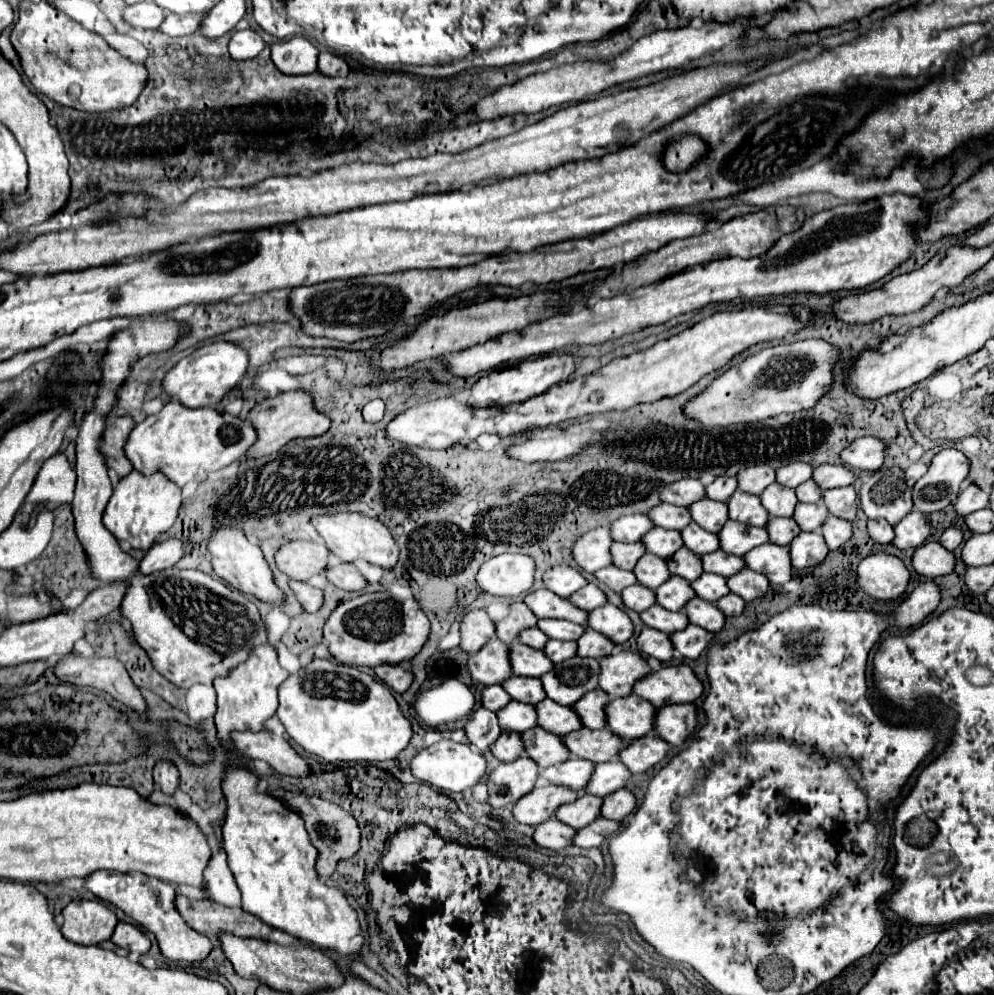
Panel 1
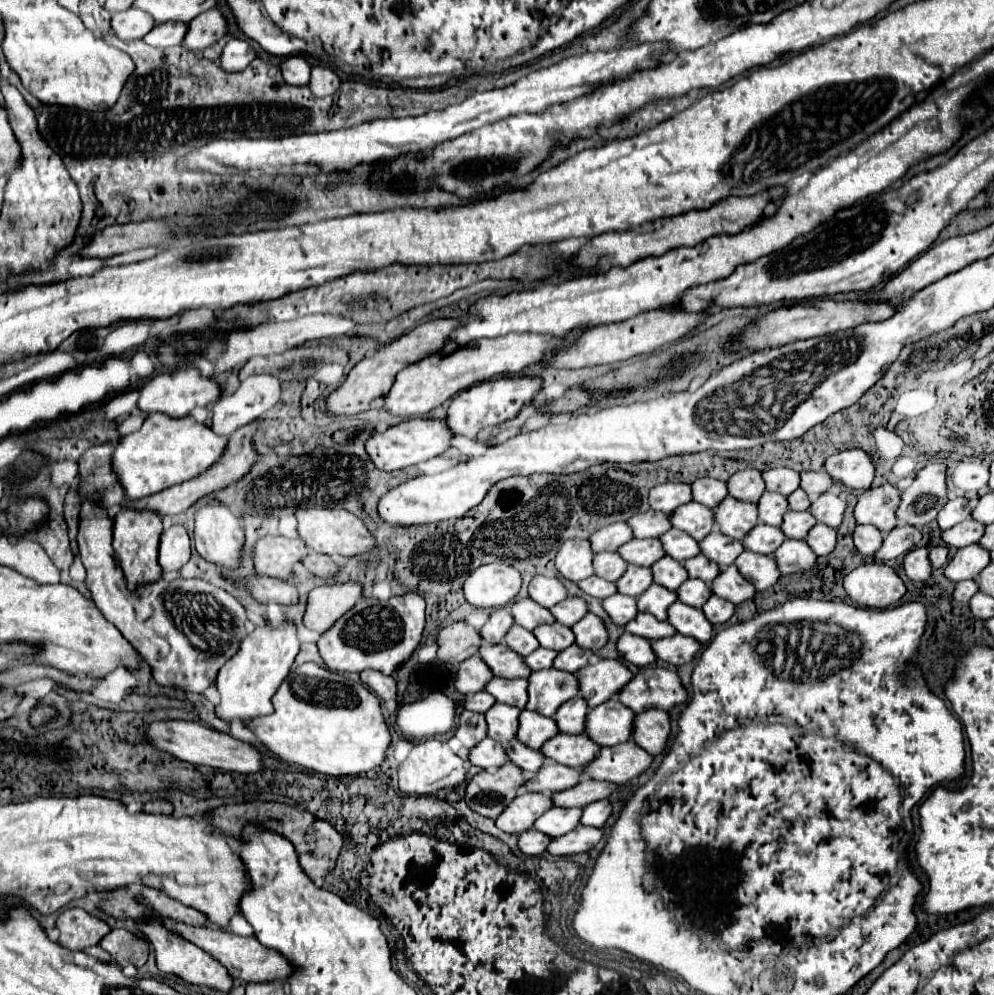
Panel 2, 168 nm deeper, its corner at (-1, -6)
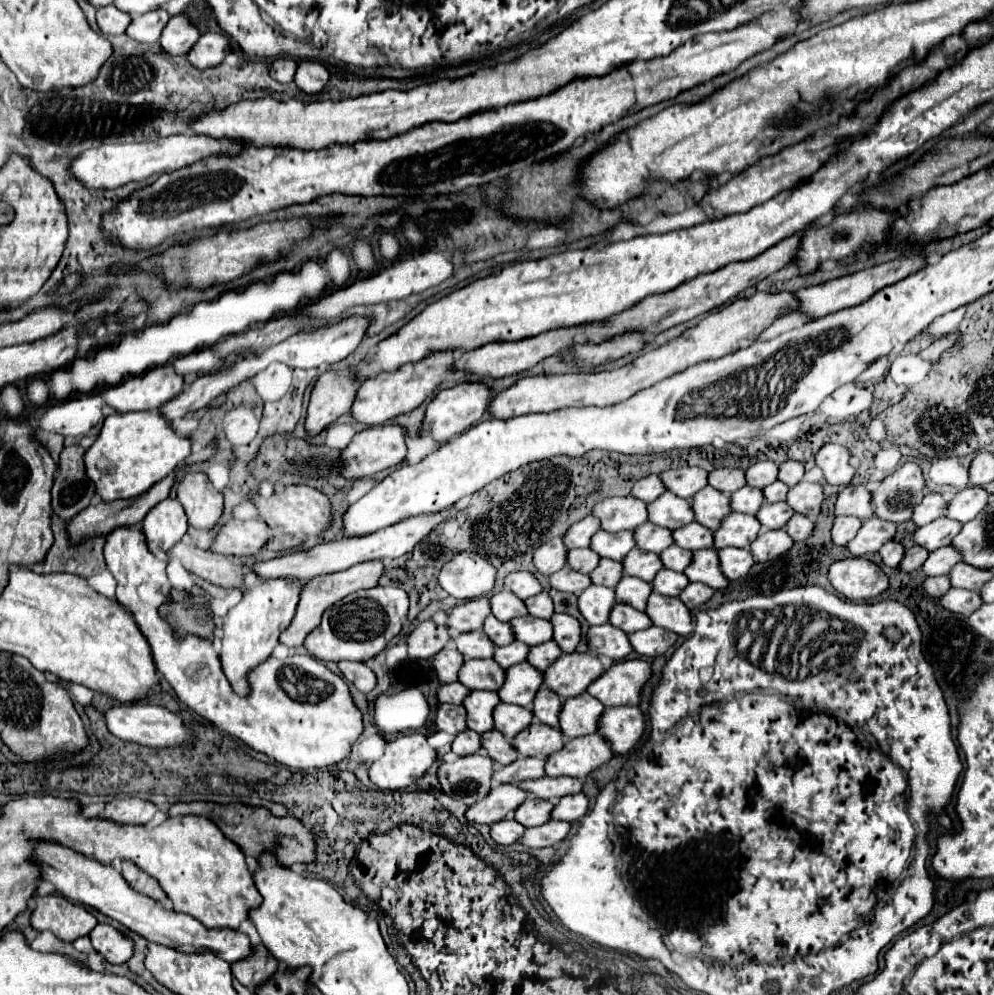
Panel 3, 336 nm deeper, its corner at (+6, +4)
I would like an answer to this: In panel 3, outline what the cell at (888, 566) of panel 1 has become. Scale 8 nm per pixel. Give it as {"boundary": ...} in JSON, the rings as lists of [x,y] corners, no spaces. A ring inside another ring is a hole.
{"boundary":[[[865,558],[839,560],[831,564],[827,576],[833,588],[853,602],[875,598],[889,586],[881,568]]]}

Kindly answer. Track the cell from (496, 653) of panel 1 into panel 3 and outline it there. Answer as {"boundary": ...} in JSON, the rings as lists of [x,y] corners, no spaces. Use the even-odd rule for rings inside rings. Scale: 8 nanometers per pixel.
{"boundary":[[[445,646],[441,652],[437,652],[437,656],[433,656],[431,660],[431,668],[437,674],[437,678],[441,682],[455,682],[457,680],[457,672],[463,664],[463,656],[457,652],[457,648],[449,648]]]}

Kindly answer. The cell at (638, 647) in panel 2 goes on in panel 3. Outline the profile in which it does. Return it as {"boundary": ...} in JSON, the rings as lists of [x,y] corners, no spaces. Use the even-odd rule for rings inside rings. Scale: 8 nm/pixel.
{"boundary":[[[611,624],[591,626],[587,630],[587,644],[591,654],[609,656],[613,660],[623,660],[633,650],[627,634],[619,632],[619,628],[613,628]]]}

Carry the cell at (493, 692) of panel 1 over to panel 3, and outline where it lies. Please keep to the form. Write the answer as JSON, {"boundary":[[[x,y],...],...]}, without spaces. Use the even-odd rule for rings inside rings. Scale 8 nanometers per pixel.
{"boundary":[[[461,682],[441,684],[441,686],[439,686],[439,690],[437,690],[437,700],[439,700],[439,702],[461,704],[469,692],[471,692],[471,690],[469,690],[469,688],[465,688]]]}

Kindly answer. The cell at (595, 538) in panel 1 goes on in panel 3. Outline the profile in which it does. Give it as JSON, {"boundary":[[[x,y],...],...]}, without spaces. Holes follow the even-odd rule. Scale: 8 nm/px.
{"boundary":[[[553,538],[547,544],[539,546],[537,552],[533,552],[533,564],[537,572],[547,576],[561,570],[567,564],[567,548],[563,546],[563,540]]]}

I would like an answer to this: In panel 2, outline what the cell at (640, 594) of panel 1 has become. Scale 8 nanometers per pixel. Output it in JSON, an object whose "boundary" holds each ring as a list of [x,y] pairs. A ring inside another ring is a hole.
{"boundary":[[[614,594],[614,596],[608,596],[604,602],[602,602],[602,606],[604,606],[604,610],[608,612],[608,616],[616,622],[616,624],[620,624],[620,626],[624,626],[626,622],[630,622],[632,618],[636,618],[636,614],[638,614],[638,610],[636,610],[636,600],[634,598],[628,598],[628,596],[624,596],[624,594]]]}

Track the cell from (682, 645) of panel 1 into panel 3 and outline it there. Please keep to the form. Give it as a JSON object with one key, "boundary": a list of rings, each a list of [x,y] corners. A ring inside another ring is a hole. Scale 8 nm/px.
{"boundary":[[[657,626],[633,632],[629,636],[633,650],[639,656],[647,656],[647,658],[655,658],[655,656],[665,654],[675,644],[675,640],[677,640],[677,634],[663,630],[663,628],[657,628]]]}

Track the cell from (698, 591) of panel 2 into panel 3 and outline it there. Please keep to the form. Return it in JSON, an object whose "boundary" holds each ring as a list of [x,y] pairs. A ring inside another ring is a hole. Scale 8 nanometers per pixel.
{"boundary":[[[667,568],[657,572],[657,576],[651,582],[653,592],[663,594],[663,596],[679,596],[679,592],[681,592],[681,588],[685,588],[685,584],[689,584],[685,574],[673,572],[673,570],[667,570]]]}

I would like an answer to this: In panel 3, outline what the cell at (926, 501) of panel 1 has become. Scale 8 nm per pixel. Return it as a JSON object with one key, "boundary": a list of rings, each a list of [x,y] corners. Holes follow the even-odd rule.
{"boundary":[[[905,462],[873,492],[875,518],[889,522],[907,522],[911,508],[921,502],[925,480],[915,462]]]}

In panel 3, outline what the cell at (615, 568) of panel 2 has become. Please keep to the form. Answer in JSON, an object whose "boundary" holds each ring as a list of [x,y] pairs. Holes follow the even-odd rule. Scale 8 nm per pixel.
{"boundary":[[[573,548],[573,550],[569,550],[567,566],[577,570],[577,572],[589,574],[599,564],[599,560],[601,558],[593,550],[589,550],[589,548]]]}

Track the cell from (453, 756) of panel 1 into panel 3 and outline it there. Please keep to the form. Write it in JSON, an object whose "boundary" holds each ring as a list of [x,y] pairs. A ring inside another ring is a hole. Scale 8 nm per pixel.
{"boundary":[[[405,734],[387,742],[385,752],[369,766],[369,780],[379,790],[401,790],[415,784],[417,778],[435,762],[435,750],[423,734]]]}

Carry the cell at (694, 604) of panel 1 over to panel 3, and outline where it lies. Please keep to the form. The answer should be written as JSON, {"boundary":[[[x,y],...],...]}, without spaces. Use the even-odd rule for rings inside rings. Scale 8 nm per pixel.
{"boundary":[[[651,592],[647,600],[645,614],[649,616],[653,626],[671,630],[679,636],[689,636],[693,632],[693,622],[691,622],[691,612],[679,598],[669,598]]]}

